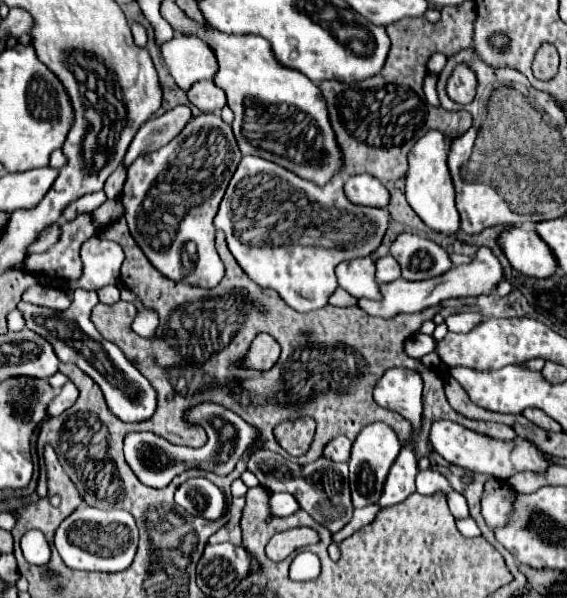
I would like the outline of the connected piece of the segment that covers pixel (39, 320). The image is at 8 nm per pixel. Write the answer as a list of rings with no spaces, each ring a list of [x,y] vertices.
[[[77,288],[73,294],[73,302],[67,310],[57,312],[51,308],[41,308],[41,306],[33,306],[29,302],[19,302],[17,310],[25,316],[27,320],[27,328],[37,332],[39,336],[43,336],[45,340],[49,340],[55,348],[55,354],[59,356],[61,362],[69,362],[79,366],[81,370],[85,370],[101,388],[107,406],[111,408],[111,412],[121,418],[123,422],[141,422],[153,416],[157,400],[155,400],[155,390],[148,380],[145,380],[139,370],[123,356],[123,352],[109,340],[105,340],[97,328],[93,326],[93,322],[89,320],[89,312],[93,310],[93,306],[97,304],[97,292],[93,290],[83,290]]]

